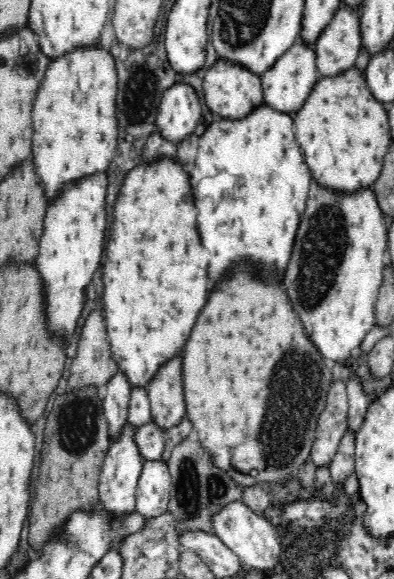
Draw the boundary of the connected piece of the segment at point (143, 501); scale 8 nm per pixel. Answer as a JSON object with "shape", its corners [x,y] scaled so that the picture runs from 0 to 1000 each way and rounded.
{"shape":[[[411,794],[365,800],[345,846],[348,888],[376,898],[426,886],[437,829]]]}

